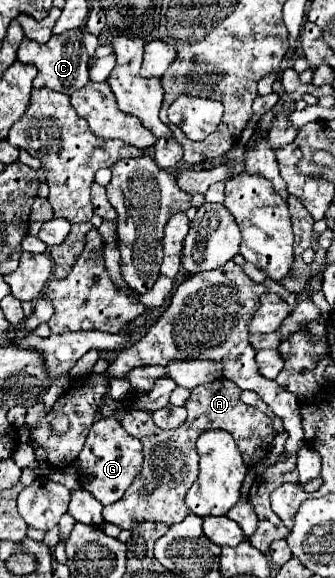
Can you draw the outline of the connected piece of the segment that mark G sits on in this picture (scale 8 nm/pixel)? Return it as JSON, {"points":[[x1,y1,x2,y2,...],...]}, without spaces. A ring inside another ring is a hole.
{"points":[[100,418,92,424,86,444,78,456,78,478,84,490,88,490,104,506,118,502,142,466,142,444,138,438,126,434,116,418]]}

